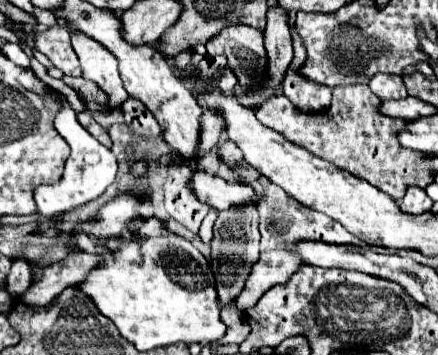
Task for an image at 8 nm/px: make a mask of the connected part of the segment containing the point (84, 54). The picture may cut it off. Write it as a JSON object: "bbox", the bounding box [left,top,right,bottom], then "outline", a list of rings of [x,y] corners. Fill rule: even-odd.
{"bbox":[71,32,129,112],"outline":[[[71,32],[71,42],[81,62],[81,70],[83,70],[81,78],[95,82],[95,86],[107,94],[107,106],[111,112],[121,110],[121,104],[129,96],[123,88],[123,82],[119,80],[115,56],[111,56],[107,48],[95,44],[95,40],[91,40],[83,32]]]}

